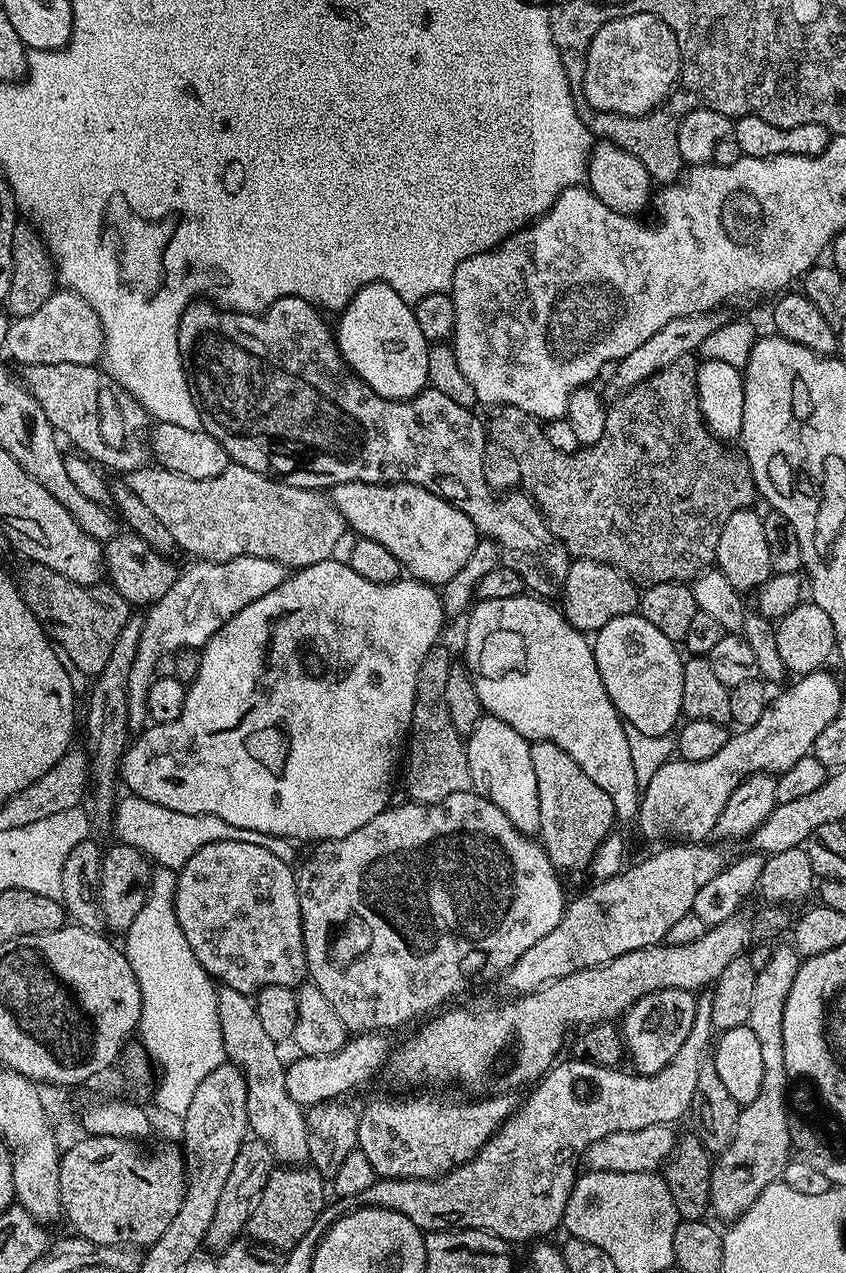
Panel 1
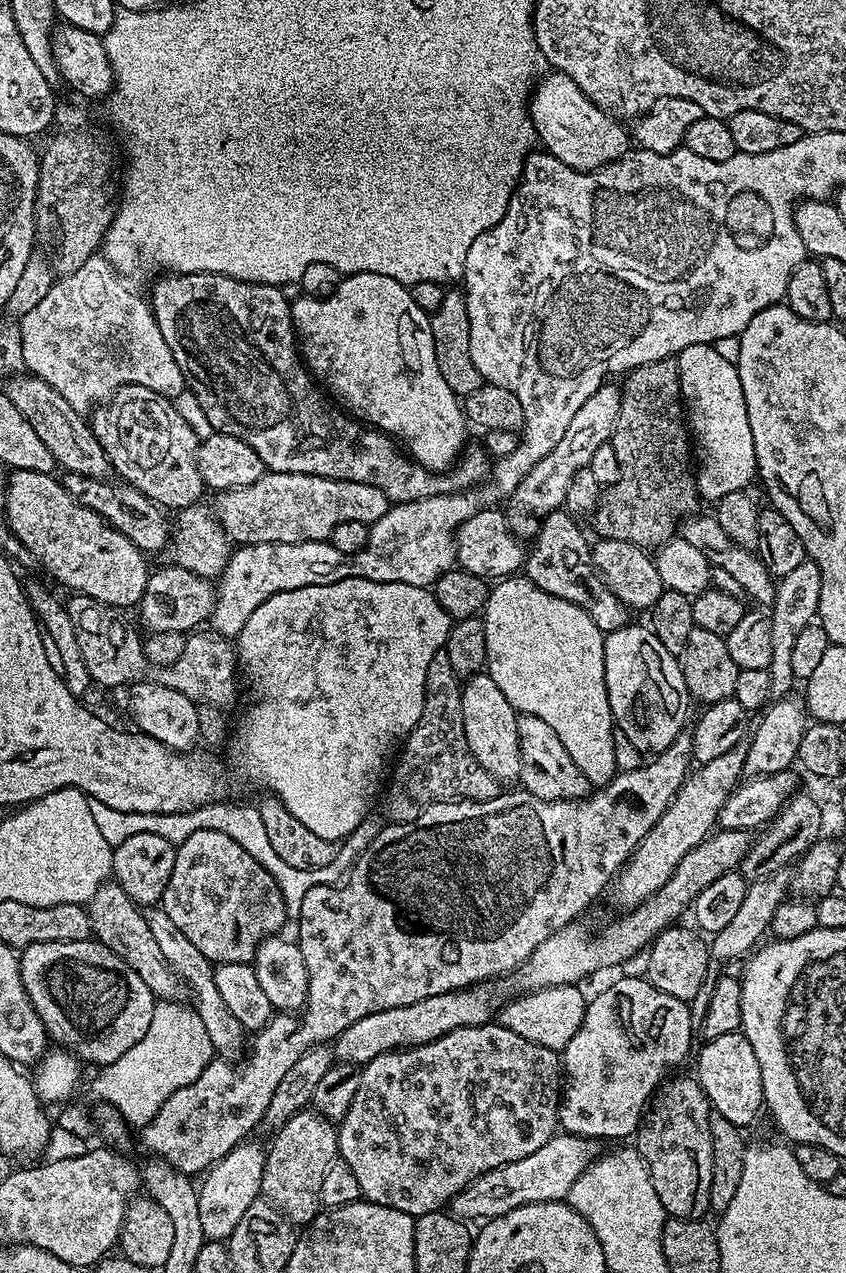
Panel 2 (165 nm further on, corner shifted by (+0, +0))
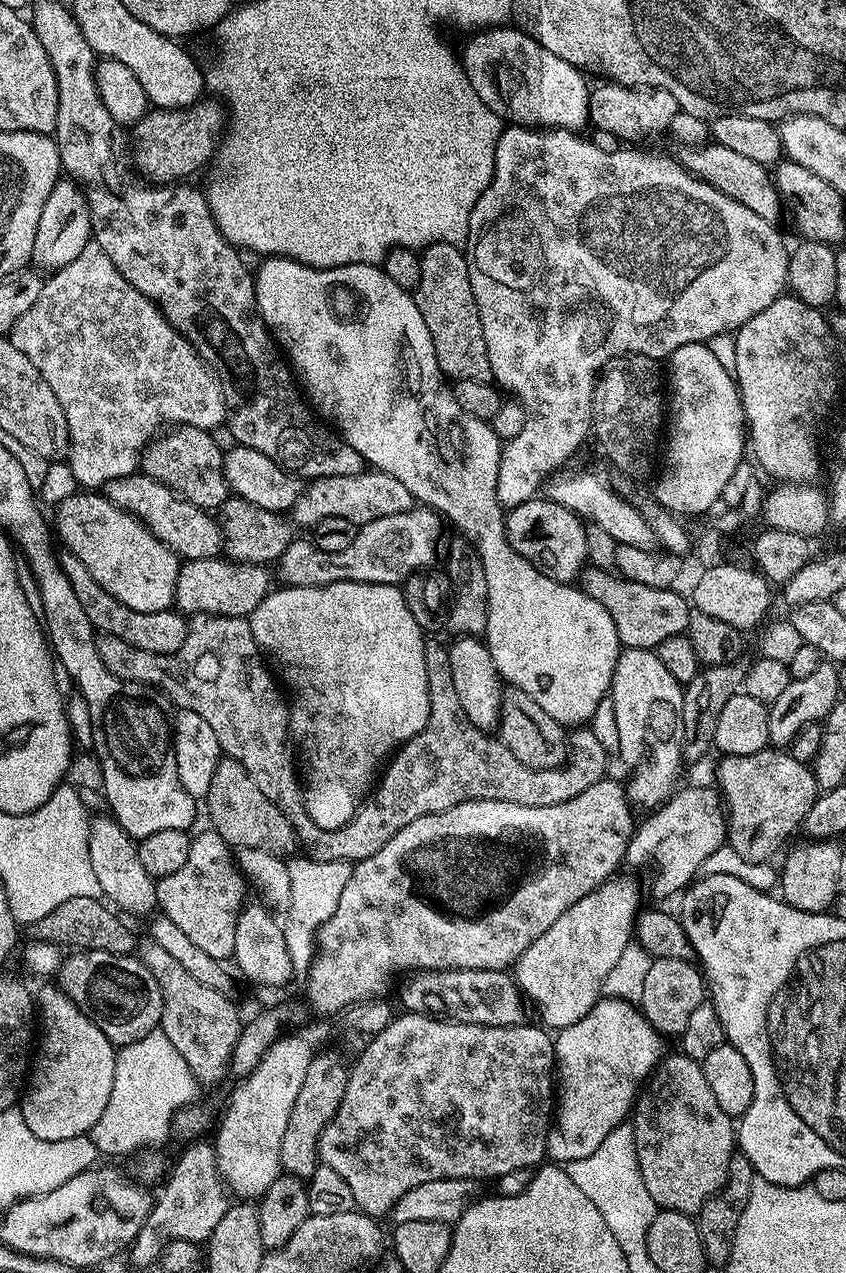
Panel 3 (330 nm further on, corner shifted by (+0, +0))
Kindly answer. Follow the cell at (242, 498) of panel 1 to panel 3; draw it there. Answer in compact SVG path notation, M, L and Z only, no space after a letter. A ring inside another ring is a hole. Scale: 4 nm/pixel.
M365 470L353 476L321 476L313 479L307 485L306 491L301 495L300 501L295 506L295 511L305 512L312 516L313 521L321 520L327 516L346 518L357 526L369 524L378 518L386 518L390 514L409 512L414 506L410 490L385 472Z

